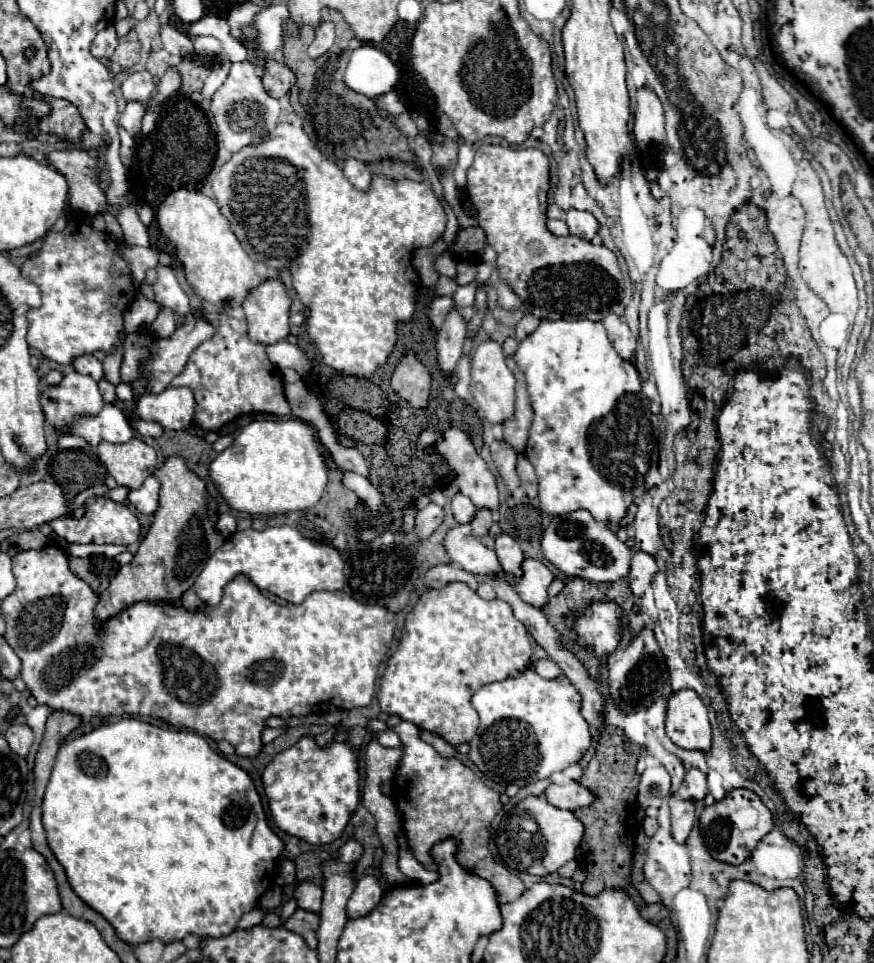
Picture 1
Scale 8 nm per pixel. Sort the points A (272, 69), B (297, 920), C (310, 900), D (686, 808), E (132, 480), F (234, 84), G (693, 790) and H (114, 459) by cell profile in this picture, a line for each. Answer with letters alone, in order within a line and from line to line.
A
B
C
D
E H
F
G

